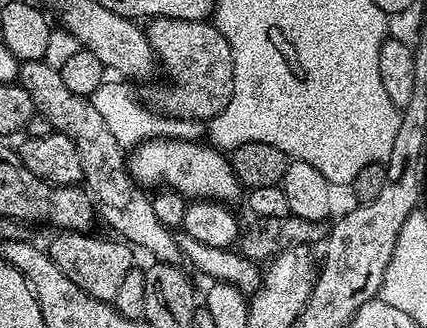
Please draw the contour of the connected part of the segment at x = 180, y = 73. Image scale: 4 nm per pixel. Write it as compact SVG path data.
M157 16L147 21L146 31L159 67L169 80L169 84L153 94L151 107L166 117L203 122L209 122L225 110L234 94L234 58L230 42L226 42L215 23Z

